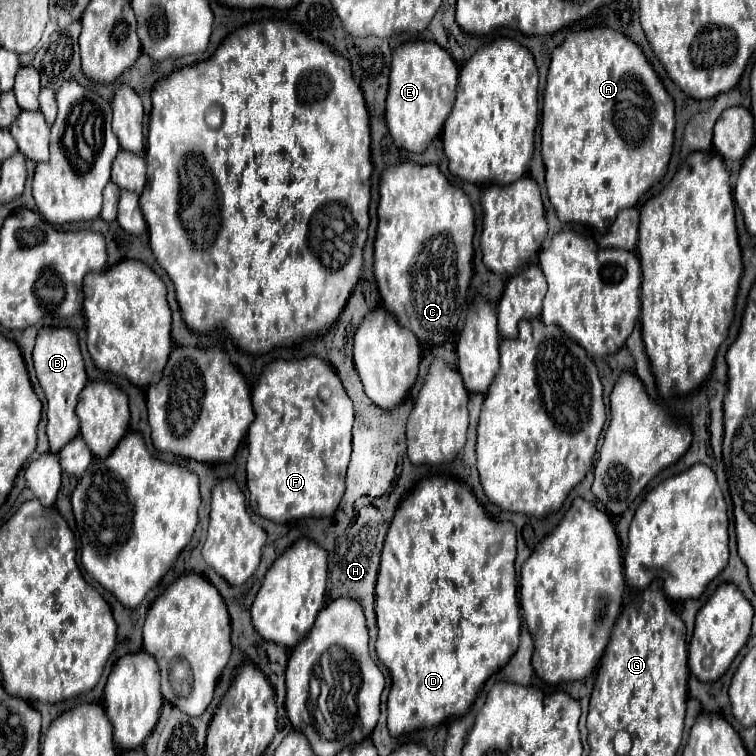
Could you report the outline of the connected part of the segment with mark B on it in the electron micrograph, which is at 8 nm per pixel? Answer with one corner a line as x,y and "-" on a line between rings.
41,328
35,348
33,360
37,370
37,380
47,396
47,436
51,444
51,452
57,454
65,442
73,440
79,434
79,418
75,414
75,406
81,390
87,384
85,364
79,350
77,334
71,328

